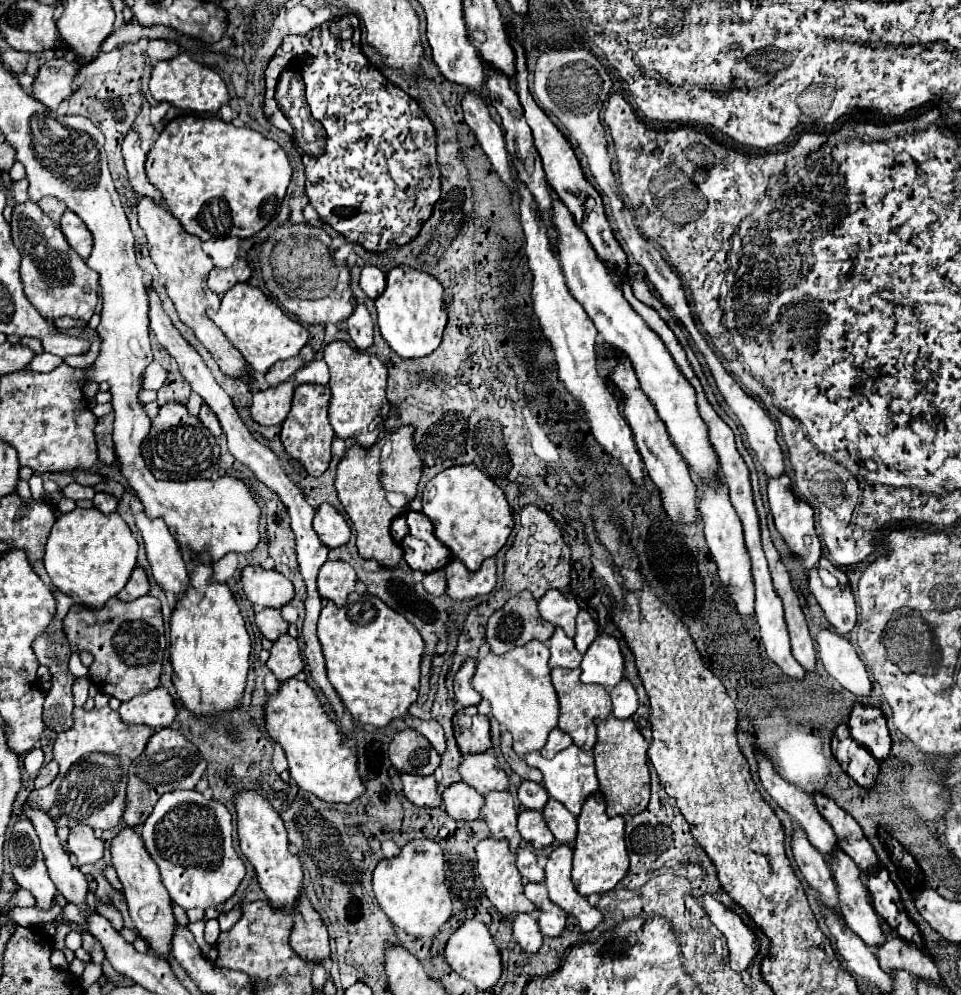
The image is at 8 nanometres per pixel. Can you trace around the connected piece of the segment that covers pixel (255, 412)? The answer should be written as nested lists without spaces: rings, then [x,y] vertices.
[[[283,381],[277,387],[269,387],[265,391],[259,391],[253,395],[251,415],[261,425],[277,425],[283,423],[289,409],[291,409],[291,397],[293,397],[293,381]]]

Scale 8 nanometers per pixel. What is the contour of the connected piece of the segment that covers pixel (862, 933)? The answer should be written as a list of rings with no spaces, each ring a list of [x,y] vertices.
[[[841,849],[835,853],[835,859],[831,861],[831,869],[833,869],[833,877],[837,883],[837,891],[839,891],[839,911],[847,923],[847,927],[857,933],[869,947],[877,949],[885,943],[885,931],[883,931],[883,923],[877,915],[877,911],[873,909],[867,885],[861,879],[861,871],[859,867],[853,863],[853,859],[849,859],[849,855],[845,855]]]

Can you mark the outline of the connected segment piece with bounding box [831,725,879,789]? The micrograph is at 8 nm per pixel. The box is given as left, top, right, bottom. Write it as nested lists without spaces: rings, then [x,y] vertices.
[[[847,725],[837,727],[831,747],[835,759],[841,763],[841,767],[845,767],[845,773],[849,773],[853,781],[863,789],[873,789],[879,777],[877,759],[873,759],[865,747],[855,743]]]

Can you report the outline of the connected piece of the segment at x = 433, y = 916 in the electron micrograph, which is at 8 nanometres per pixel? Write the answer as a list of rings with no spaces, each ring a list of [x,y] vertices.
[[[415,839],[401,847],[401,853],[391,859],[381,859],[373,871],[373,891],[375,897],[385,911],[385,915],[405,933],[415,937],[435,937],[439,927],[451,917],[451,897],[445,885],[445,871],[443,871],[443,851],[431,839]]]

